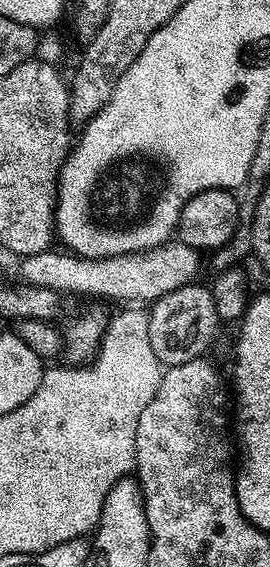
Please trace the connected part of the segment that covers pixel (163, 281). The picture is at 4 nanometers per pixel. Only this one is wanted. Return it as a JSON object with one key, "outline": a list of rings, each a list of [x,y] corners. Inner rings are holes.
{"outline":[[[166,241],[157,247],[146,247],[143,251],[130,251],[128,255],[82,257],[76,253],[64,254],[50,249],[38,255],[24,256],[20,260],[20,278],[35,287],[50,287],[58,293],[75,291],[79,295],[126,299],[124,302],[129,305],[151,305],[157,299],[167,297],[167,293],[175,293],[175,289],[194,282],[201,271],[203,259],[202,252],[180,241]]]}

